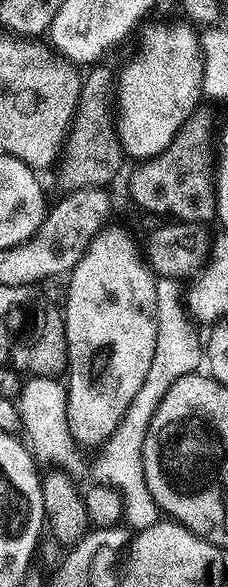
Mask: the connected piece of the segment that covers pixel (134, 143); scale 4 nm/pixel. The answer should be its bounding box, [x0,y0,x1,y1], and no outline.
[116,22,203,161]

